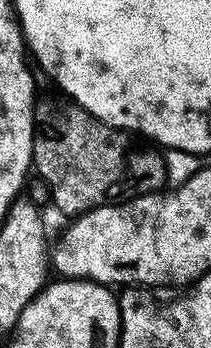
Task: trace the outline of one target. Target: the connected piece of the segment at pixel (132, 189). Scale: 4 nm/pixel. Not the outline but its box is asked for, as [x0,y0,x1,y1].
[32,99,166,218]

